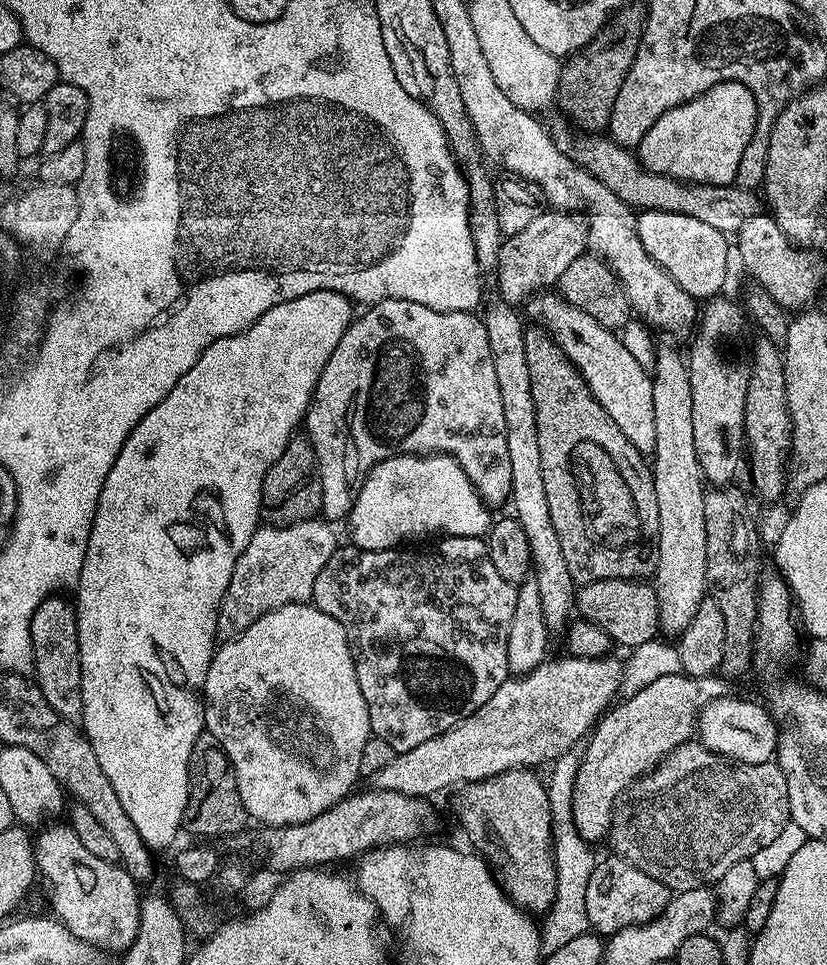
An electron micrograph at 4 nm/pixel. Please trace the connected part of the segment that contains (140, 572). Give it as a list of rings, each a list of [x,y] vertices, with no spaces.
[[[314,290],[310,294],[302,294],[302,298],[290,298],[290,302],[282,302],[278,306],[266,310],[266,314],[262,314],[262,318],[258,318],[246,330],[242,330],[238,334],[227,336],[226,338],[218,338],[218,342],[214,342],[210,345],[210,347],[200,355],[198,362],[194,362],[194,366],[190,366],[190,370],[186,370],[186,374],[182,374],[182,378],[178,378],[178,382],[166,394],[166,398],[162,398],[162,402],[158,402],[158,406],[154,406],[149,410],[138,422],[138,426],[134,426],[134,430],[126,438],[126,442],[122,446],[122,450],[118,454],[114,466],[110,466],[110,474],[106,474],[106,482],[102,482],[102,494],[98,498],[98,506],[96,507],[96,513],[92,519],[92,529],[90,530],[88,545],[86,546],[86,558],[82,562],[80,580],[77,582],[74,589],[74,607],[76,610],[76,625],[78,626],[78,646],[80,647],[80,661],[82,662],[82,702],[84,703],[82,731],[84,735],[88,737],[90,746],[94,746],[94,755],[97,756],[98,762],[102,766],[102,771],[106,774],[106,778],[110,778],[110,786],[114,786],[114,794],[118,794],[118,802],[122,802],[122,810],[126,810],[126,815],[130,818],[130,822],[134,822],[134,830],[138,830],[138,834],[142,834],[142,842],[146,842],[146,846],[153,850],[170,847],[171,844],[175,842],[176,835],[181,835],[182,832],[184,811],[186,810],[186,802],[188,801],[188,763],[190,762],[190,750],[194,750],[194,742],[198,742],[201,732],[205,731],[202,693],[204,683],[206,682],[206,674],[210,670],[212,654],[218,647],[218,637],[216,634],[218,610],[220,609],[222,598],[230,586],[230,578],[234,574],[234,566],[238,562],[242,550],[246,550],[250,538],[261,523],[260,491],[262,490],[262,478],[266,474],[266,470],[270,470],[270,466],[274,466],[274,462],[278,462],[278,457],[281,456],[282,450],[286,450],[286,442],[290,442],[290,438],[297,435],[298,429],[301,427],[302,421],[307,413],[308,405],[312,402],[314,390],[318,386],[318,378],[322,374],[326,362],[330,362],[330,354],[334,354],[334,346],[338,346],[338,342],[342,342],[342,334],[346,334],[346,330],[352,325],[354,319],[354,311],[352,312],[352,308],[354,309],[353,301],[349,300],[347,296],[343,296],[340,292]]]

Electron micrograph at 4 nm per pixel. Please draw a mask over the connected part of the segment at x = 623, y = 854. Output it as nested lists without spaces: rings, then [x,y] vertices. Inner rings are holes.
[[[699,742],[683,744],[675,748],[666,759],[661,760],[654,771],[649,772],[647,776],[640,777],[628,789],[626,799],[612,813],[612,823],[606,837],[607,843],[612,843],[611,851],[619,856],[620,859],[638,866],[638,870],[642,870],[642,874],[650,874],[650,878],[662,882],[673,893],[715,885],[716,881],[726,874],[726,870],[729,870],[730,866],[734,866],[736,862],[751,860],[756,851],[773,842],[774,838],[781,833],[782,828],[790,821],[788,814],[788,787],[786,786],[787,777],[788,773],[783,772],[779,764],[772,760],[767,760],[761,764],[747,764],[746,762],[729,760],[726,756],[720,756],[709,748],[705,748]]]

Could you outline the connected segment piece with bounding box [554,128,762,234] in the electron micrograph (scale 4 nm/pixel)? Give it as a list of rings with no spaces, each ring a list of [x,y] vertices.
[[[564,128],[554,132],[557,147],[567,153],[580,168],[594,174],[598,182],[610,186],[610,190],[614,190],[614,194],[618,194],[618,198],[633,210],[666,210],[674,214],[690,214],[690,218],[698,218],[701,222],[714,226],[714,230],[722,230],[726,234],[739,233],[748,220],[761,215],[762,200],[755,191],[723,184],[689,184],[650,172],[629,149],[607,135],[572,132],[567,132]]]

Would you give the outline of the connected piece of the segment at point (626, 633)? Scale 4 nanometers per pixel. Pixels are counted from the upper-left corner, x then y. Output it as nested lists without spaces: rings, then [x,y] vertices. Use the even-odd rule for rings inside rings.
[[[643,579],[599,580],[583,585],[576,593],[576,608],[579,615],[591,624],[604,629],[613,641],[624,640],[625,649],[642,646],[642,642],[657,639],[660,632],[660,615],[656,589]]]

